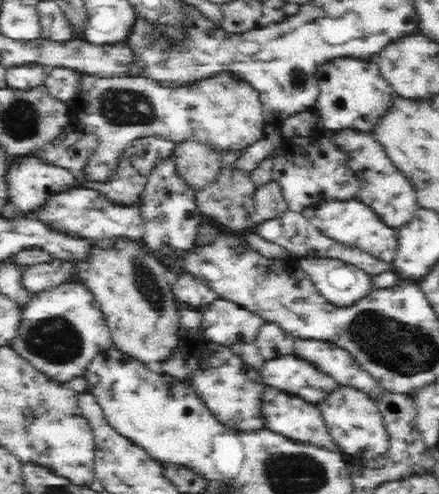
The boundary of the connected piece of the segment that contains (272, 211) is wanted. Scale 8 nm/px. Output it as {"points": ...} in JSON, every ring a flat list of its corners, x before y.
{"points":[[274,181,254,190,253,203,258,217,263,221,282,217,289,210,279,184]]}

